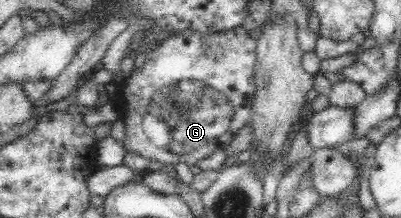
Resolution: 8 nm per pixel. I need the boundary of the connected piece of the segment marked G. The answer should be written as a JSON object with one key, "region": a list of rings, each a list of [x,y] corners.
{"region":[[[236,25],[236,27],[232,27],[232,29],[214,31],[214,33],[200,33],[198,29],[186,27],[186,29],[182,29],[182,31],[176,34],[170,33],[164,35],[163,38],[159,39],[159,43],[154,44],[154,47],[142,58],[144,58],[142,67],[134,67],[129,76],[120,79],[118,81],[118,90],[116,90],[118,94],[116,102],[119,109],[119,120],[124,123],[124,140],[122,147],[126,152],[136,153],[149,162],[159,162],[160,164],[171,164],[173,166],[183,163],[190,167],[198,165],[198,163],[206,159],[205,157],[208,157],[211,153],[228,148],[228,145],[233,141],[238,131],[249,123],[255,97],[254,73],[256,39],[250,38],[248,31],[243,26]]]}

